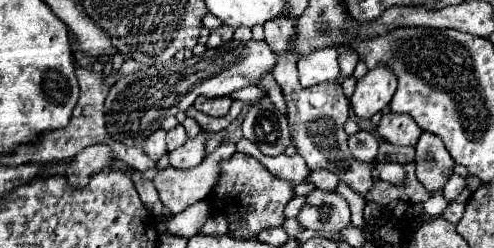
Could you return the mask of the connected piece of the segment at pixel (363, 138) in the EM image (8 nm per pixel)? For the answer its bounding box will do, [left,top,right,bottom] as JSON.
[350,131,378,163]

